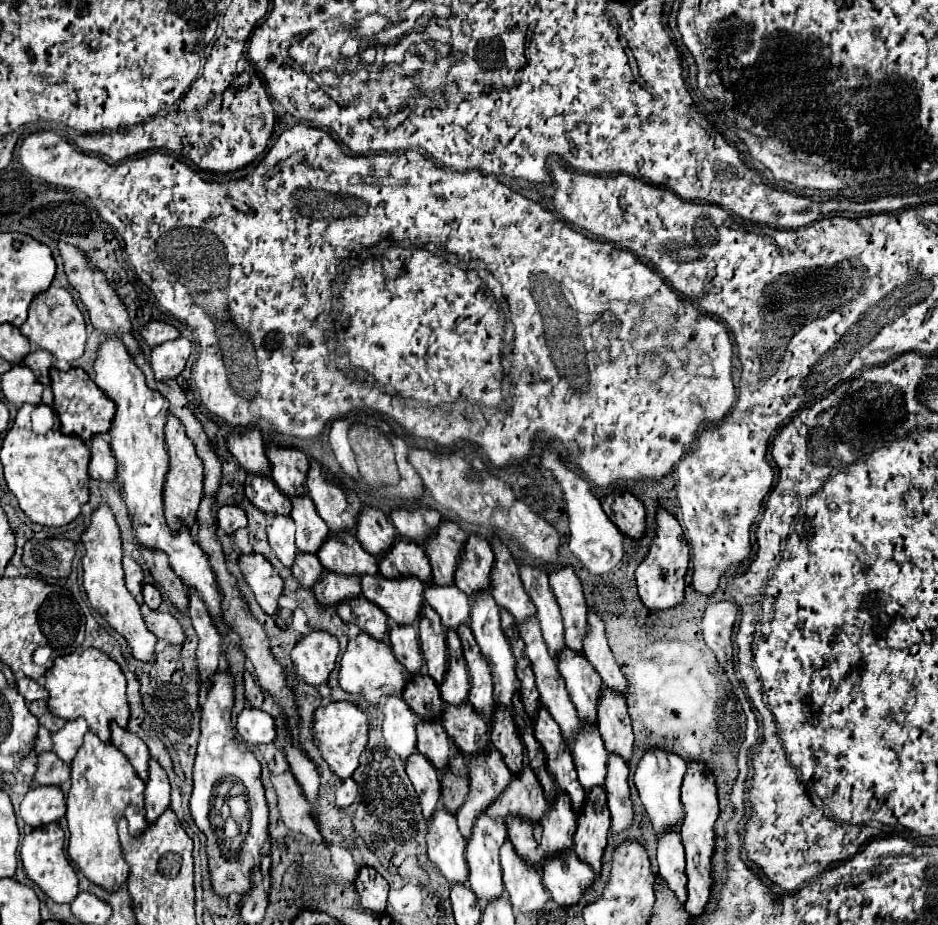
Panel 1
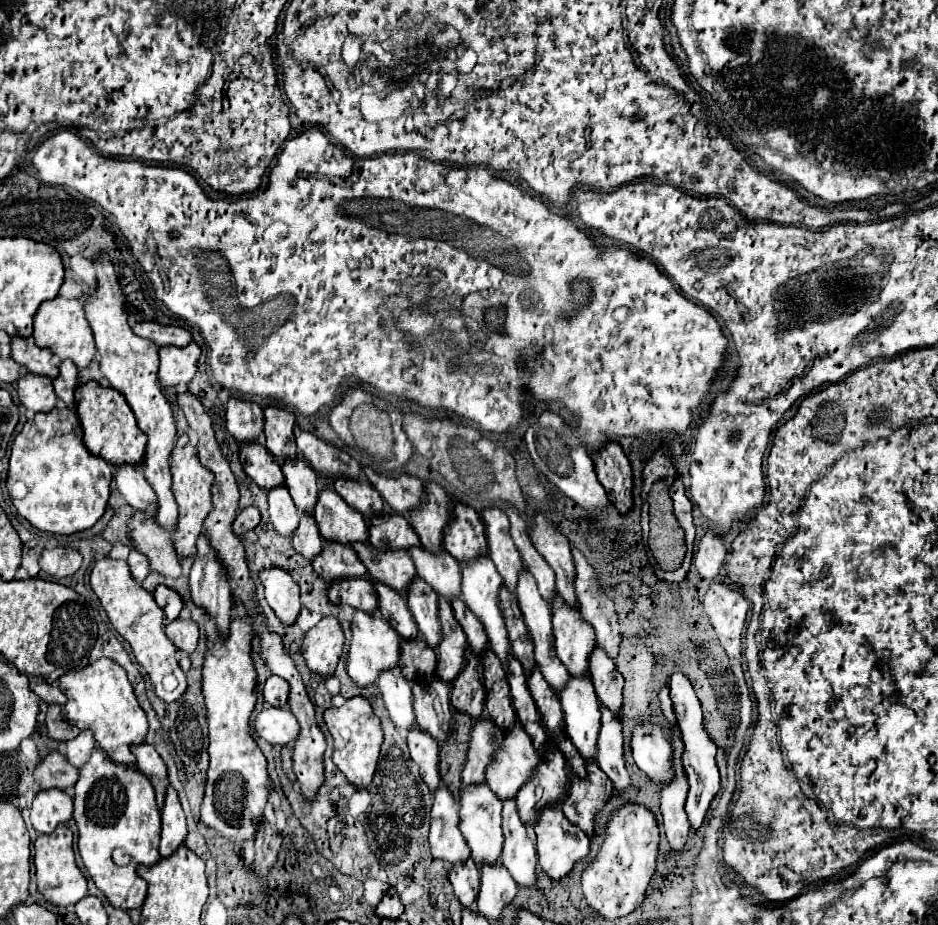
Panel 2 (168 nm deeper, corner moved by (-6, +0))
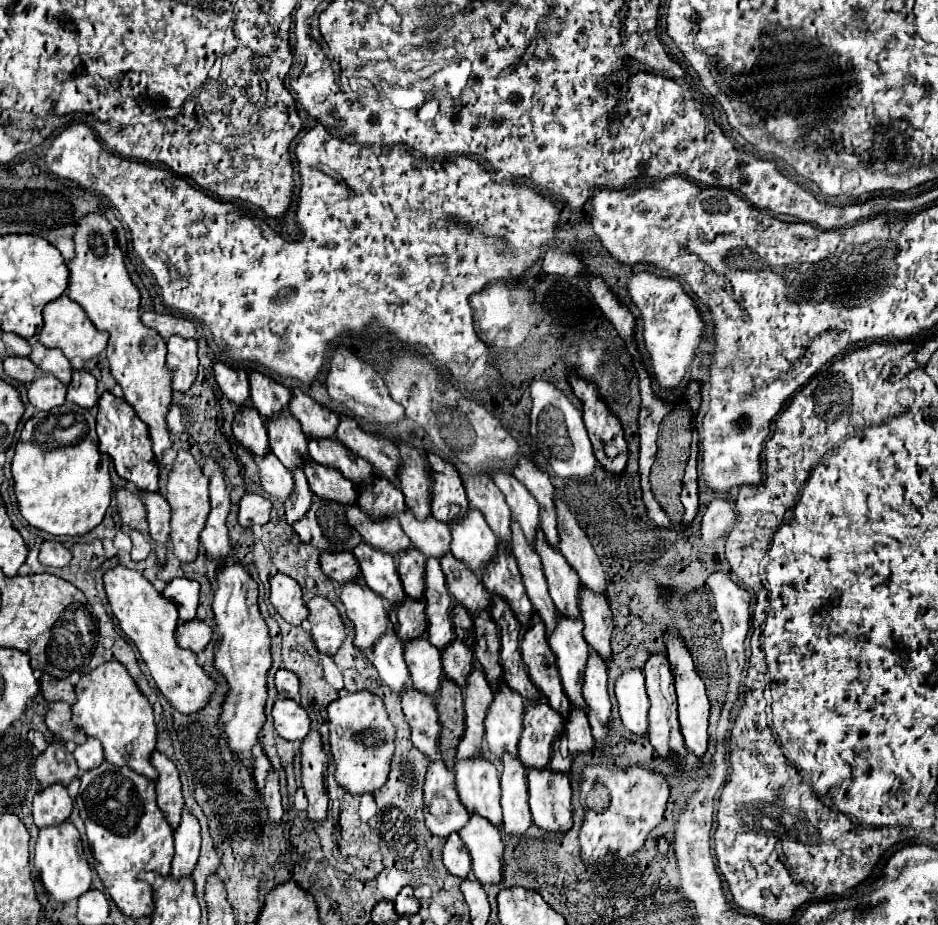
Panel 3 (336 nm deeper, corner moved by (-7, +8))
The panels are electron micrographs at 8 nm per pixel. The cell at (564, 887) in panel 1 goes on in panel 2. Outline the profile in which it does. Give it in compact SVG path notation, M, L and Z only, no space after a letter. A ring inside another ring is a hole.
M547 807L535 825L535 833L537 833L537 857L539 857L539 865L543 867L543 871L553 879L553 881L563 881L571 869L575 867L577 861L585 859L589 855L589 839L587 835L583 835L583 831L579 831L579 827L575 827L559 807Z

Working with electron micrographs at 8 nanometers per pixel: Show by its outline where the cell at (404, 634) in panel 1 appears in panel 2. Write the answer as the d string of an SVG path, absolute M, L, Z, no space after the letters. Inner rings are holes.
M375 587L379 597L379 613L389 621L389 625L405 639L417 639L419 629L417 623L401 595L395 595L395 591L387 591L387 587Z

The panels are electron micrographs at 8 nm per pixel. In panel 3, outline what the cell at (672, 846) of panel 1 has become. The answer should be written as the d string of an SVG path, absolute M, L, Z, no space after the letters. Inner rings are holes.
M654 653L644 665L646 675L646 691L650 699L650 711L648 711L648 731L650 731L650 743L656 747L660 757L668 757L670 751L676 751L680 757L686 755L684 739L680 733L678 723L678 703L676 703L676 691L674 691L674 675L668 663L668 657L664 653Z

